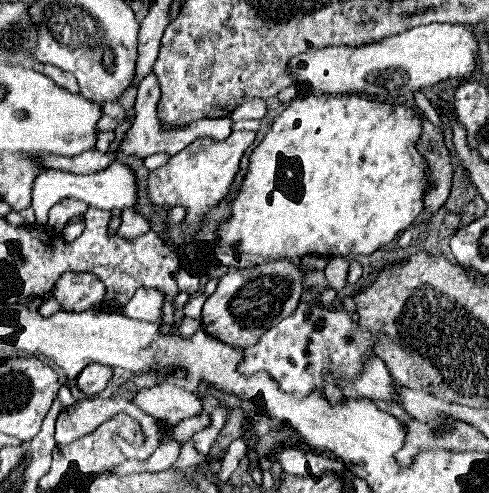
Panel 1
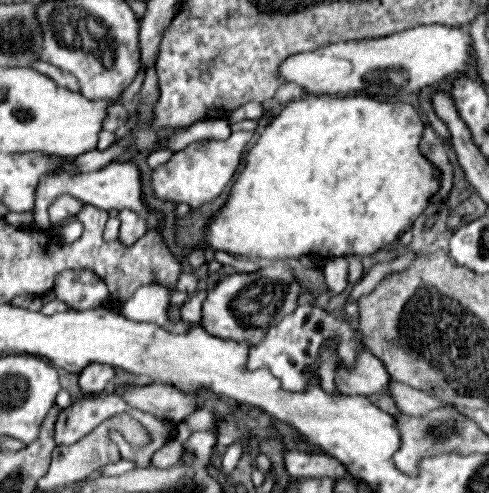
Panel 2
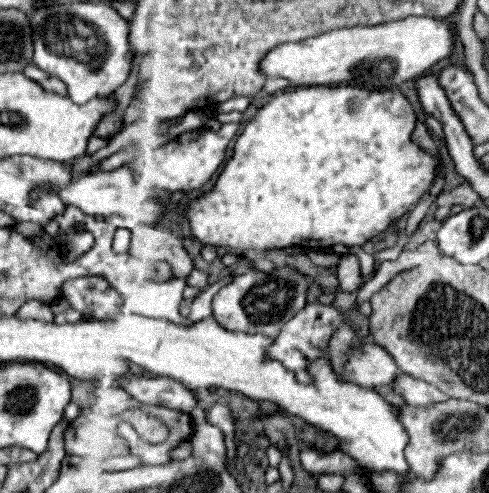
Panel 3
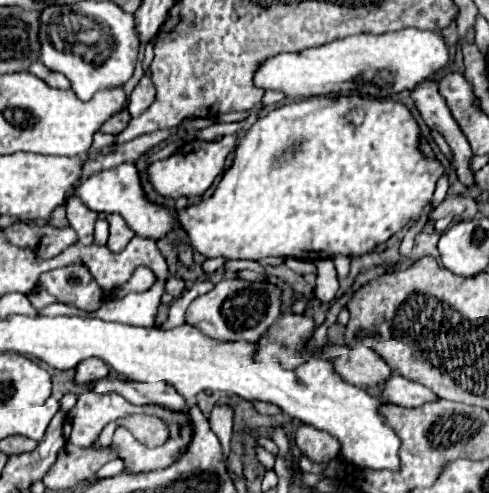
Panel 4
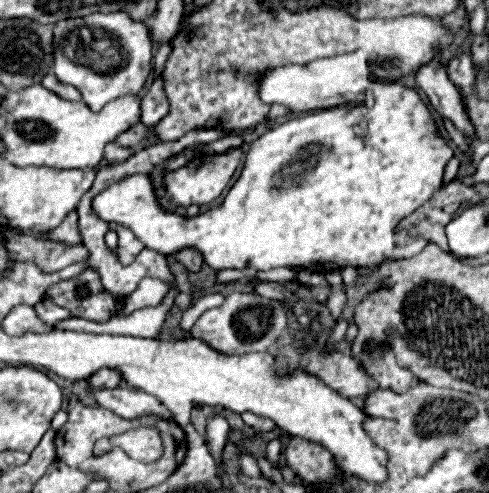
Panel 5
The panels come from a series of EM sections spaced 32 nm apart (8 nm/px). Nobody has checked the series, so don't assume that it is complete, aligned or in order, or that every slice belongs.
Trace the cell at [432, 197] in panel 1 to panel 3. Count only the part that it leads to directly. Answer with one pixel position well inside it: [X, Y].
[422, 136]

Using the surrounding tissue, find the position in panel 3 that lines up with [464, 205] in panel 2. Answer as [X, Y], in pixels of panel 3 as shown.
[454, 196]

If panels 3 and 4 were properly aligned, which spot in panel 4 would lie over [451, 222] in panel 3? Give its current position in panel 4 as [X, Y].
[452, 233]

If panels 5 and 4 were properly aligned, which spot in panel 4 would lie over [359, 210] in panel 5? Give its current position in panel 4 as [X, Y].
[349, 198]

